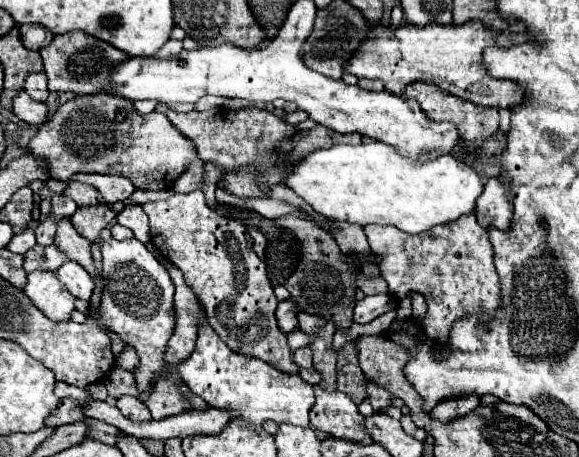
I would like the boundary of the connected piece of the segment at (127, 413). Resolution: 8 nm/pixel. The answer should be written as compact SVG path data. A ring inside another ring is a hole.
M122 395L116 403L116 407L122 411L124 417L132 421L150 421L150 411L144 405L144 401L132 397L132 395Z

